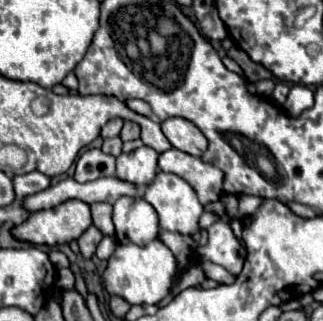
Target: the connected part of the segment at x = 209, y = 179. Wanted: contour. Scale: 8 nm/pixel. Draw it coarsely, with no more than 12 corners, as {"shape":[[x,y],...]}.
{"shape":[[170,148],[162,172],[184,178],[202,204],[222,196],[222,170]]}

